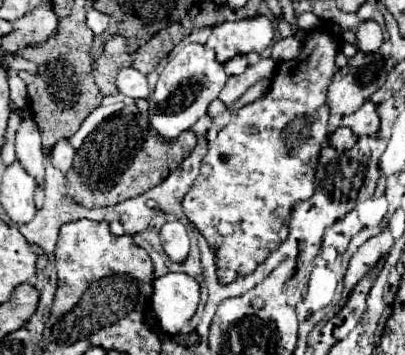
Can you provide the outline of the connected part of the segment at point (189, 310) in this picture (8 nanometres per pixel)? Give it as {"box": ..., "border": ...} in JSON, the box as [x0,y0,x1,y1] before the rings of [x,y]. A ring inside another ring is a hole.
{"box":[151,273,199,333],"border":[[[185,273],[157,277],[153,279],[151,305],[163,333],[183,333],[199,305],[199,283]]]}

